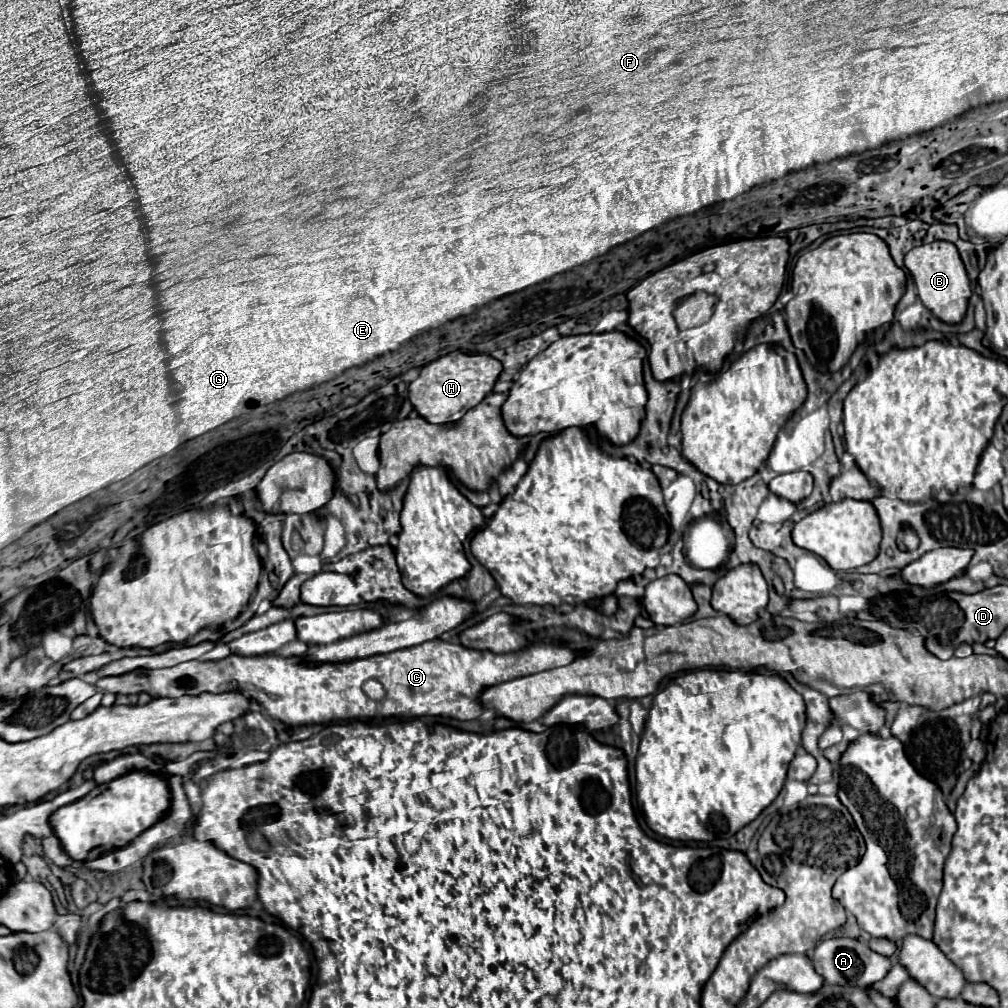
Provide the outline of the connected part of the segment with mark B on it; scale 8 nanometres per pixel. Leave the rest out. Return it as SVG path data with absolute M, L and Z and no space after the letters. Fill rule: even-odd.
M935 240L931 244L921 244L905 254L905 266L911 272L919 298L939 320L947 324L957 324L963 320L967 302L971 296L971 284L963 266L963 260L955 248L955 244L945 240Z

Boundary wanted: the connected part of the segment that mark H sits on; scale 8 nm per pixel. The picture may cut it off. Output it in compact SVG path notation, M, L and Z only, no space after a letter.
M459 350L449 352L423 366L417 380L409 384L409 400L413 408L431 424L457 422L493 390L499 374L501 362L489 354L465 354Z

